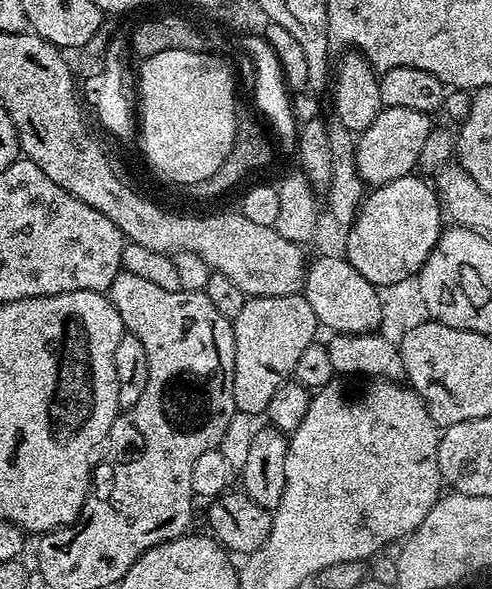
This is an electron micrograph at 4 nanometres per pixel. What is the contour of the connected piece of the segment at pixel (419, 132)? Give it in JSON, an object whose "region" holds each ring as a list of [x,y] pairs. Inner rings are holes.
{"region":[[[406,106],[383,107],[368,129],[358,136],[357,170],[365,185],[380,187],[386,182],[409,175],[417,167],[419,154],[434,127],[433,117],[427,112],[406,110]]]}

